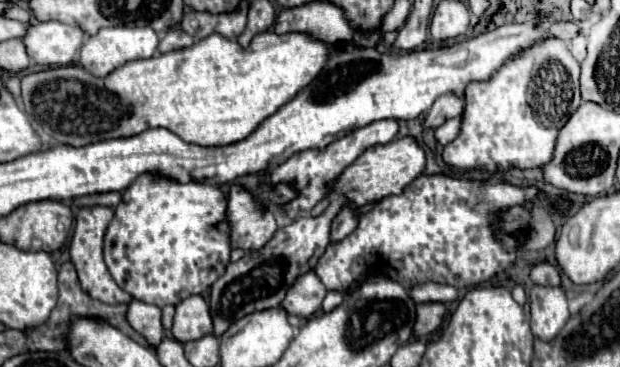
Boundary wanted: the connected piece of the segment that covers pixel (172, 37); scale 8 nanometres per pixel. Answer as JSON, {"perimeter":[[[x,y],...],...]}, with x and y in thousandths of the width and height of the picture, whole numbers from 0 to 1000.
{"perimeter":[[[273,82],[269,93],[260,98],[260,114],[256,114],[256,142],[276,142],[276,136],[289,136],[289,131],[298,131],[298,125],[308,125],[311,120],[311,98],[305,98],[302,87],[295,82]]]}

